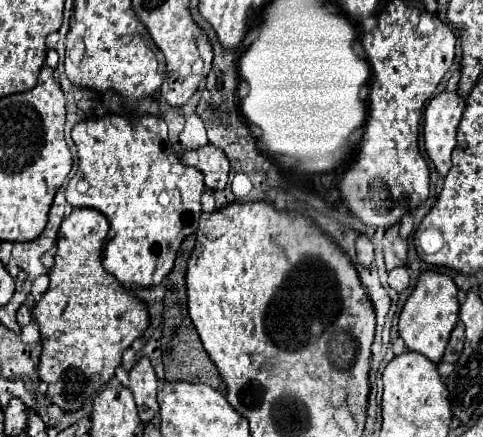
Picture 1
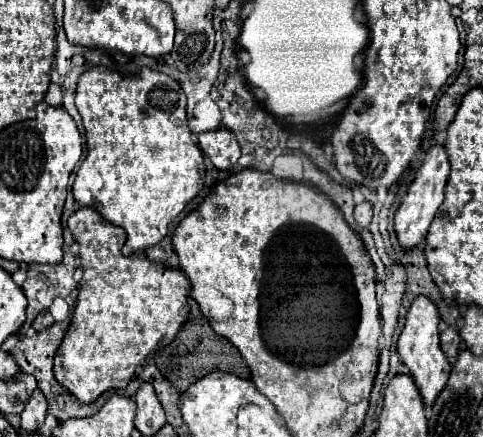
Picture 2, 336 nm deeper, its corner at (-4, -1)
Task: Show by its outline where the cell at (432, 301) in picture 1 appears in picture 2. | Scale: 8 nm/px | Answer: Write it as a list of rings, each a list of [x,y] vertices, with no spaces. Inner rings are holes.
[[[418,296],[406,316],[406,324],[404,330],[398,338],[398,356],[400,360],[408,366],[410,376],[418,388],[418,392],[422,394],[422,402],[426,406],[432,406],[432,402],[438,398],[438,394],[442,392],[442,388],[448,382],[450,376],[450,362],[444,356],[444,352],[440,350],[440,334],[438,334],[438,324],[440,324],[440,316],[436,306],[426,298],[426,296]]]

